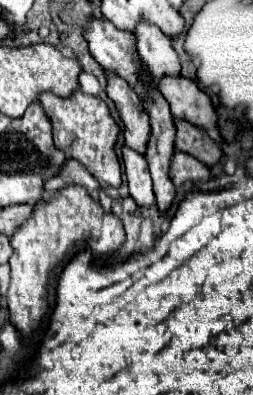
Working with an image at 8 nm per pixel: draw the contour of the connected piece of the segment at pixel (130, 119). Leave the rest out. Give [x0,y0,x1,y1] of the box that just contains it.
[106,72,152,154]

